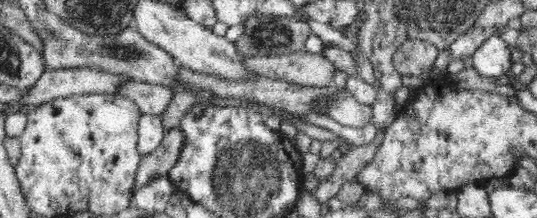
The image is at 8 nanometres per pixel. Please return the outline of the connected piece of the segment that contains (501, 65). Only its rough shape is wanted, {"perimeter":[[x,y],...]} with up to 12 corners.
{"perimeter":[[499,34],[487,37],[470,57],[485,77],[512,68],[511,48]]}

